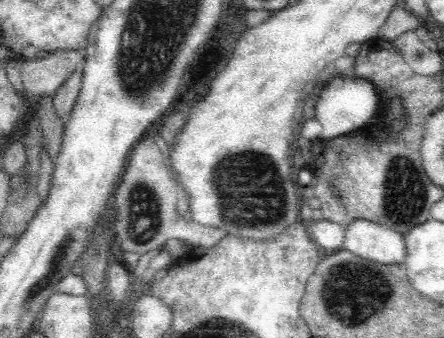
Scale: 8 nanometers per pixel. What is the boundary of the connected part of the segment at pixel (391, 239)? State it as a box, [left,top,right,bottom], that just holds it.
[342,219,407,265]

